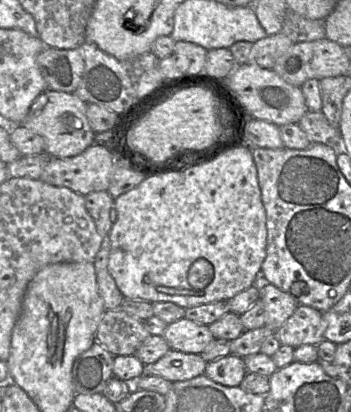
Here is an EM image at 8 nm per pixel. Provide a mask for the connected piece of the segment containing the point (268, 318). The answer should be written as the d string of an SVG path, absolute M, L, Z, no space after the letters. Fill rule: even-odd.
M270 283L260 290L259 298L265 308L264 326L273 331L277 331L299 306L292 294Z

